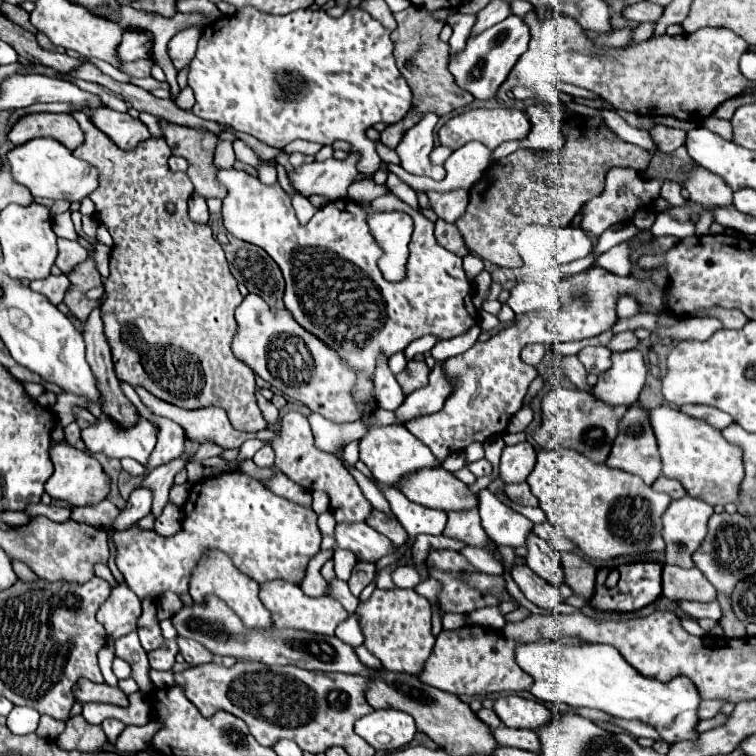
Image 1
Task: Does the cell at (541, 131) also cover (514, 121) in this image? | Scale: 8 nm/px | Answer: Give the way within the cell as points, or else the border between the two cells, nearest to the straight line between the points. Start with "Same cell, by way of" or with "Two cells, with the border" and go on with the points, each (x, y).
Two cells, with the border (493, 150), (503, 143), (524, 139), (531, 132), (532, 125), (525, 109)

